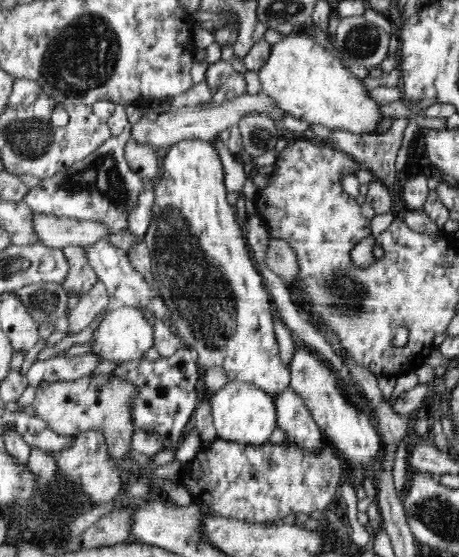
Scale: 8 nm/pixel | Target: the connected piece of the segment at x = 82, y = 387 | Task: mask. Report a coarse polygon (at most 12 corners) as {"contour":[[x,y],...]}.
{"contour":[[113,372],[36,385],[35,415],[54,431],[104,434],[130,463],[129,397]]}

